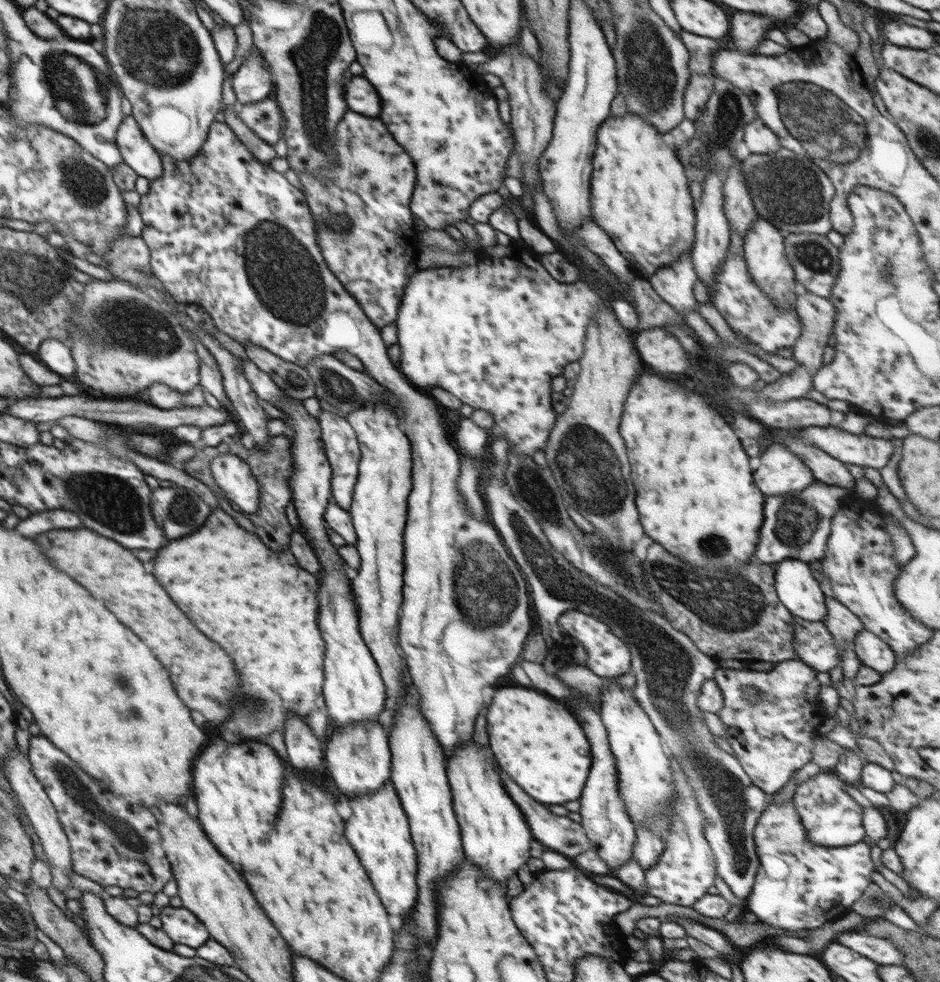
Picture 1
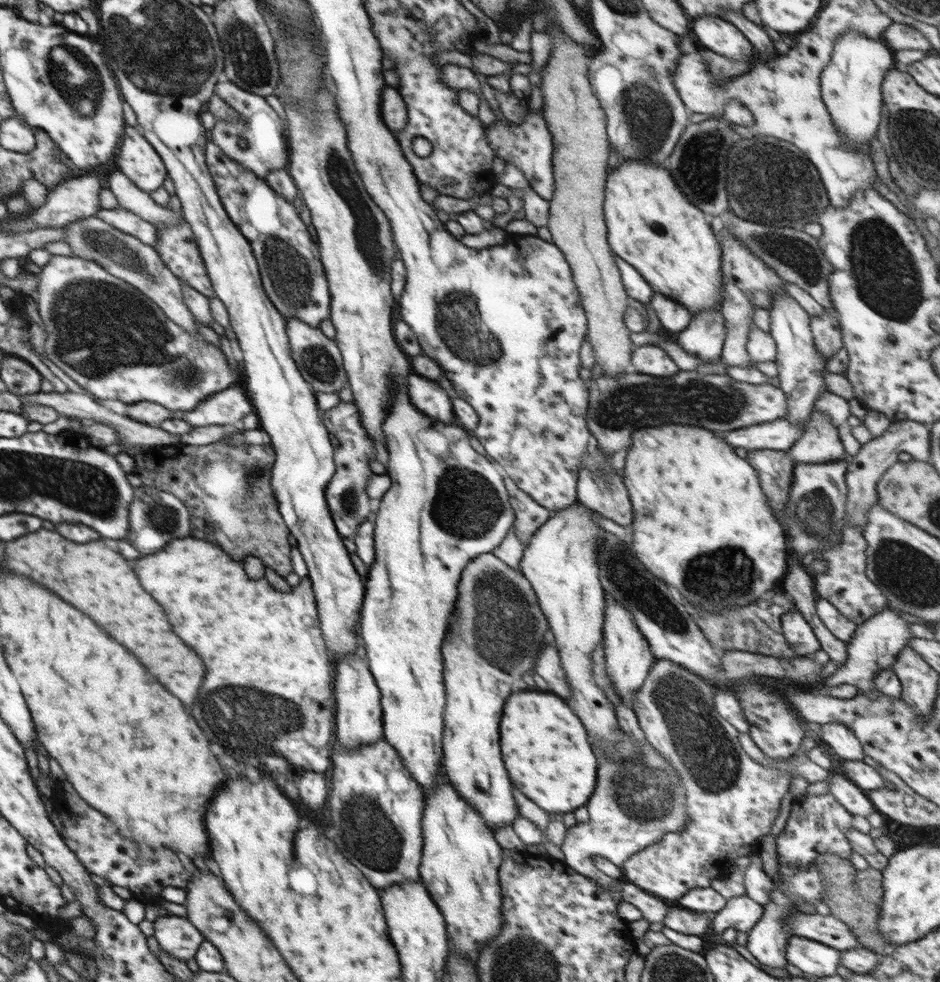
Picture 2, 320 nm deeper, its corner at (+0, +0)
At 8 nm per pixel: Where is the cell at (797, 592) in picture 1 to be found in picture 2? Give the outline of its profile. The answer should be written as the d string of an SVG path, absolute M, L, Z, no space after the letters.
M797 607L781 617L781 628L791 649L800 657L810 656L821 648L813 629Z

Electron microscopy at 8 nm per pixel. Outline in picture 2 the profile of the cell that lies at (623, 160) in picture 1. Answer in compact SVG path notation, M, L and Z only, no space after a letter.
M622 158L620 159L621 165L607 174L603 210L607 226L607 241L613 254L618 255L620 258L628 262L628 264L631 264L642 275L642 278L650 284L654 293L663 294L664 296L676 301L678 304L685 306L693 316L702 310L721 310L721 300L723 300L721 259L723 250L712 232L709 217L706 216L704 212L700 211L700 209L696 208L695 205L692 205L692 202L687 199L687 196L684 196L684 194L678 190L678 186L674 184L672 176L670 176L670 174L666 174L666 170L664 170L664 168L660 168L660 165L658 164L646 164L646 162L648 161L638 160L638 162L636 162L636 160Z

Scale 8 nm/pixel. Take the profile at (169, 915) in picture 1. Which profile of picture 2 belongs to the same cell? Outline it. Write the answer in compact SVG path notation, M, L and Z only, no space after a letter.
M163 914L153 922L153 926L159 948L184 962L195 958L196 951L205 939L187 918L180 916Z

